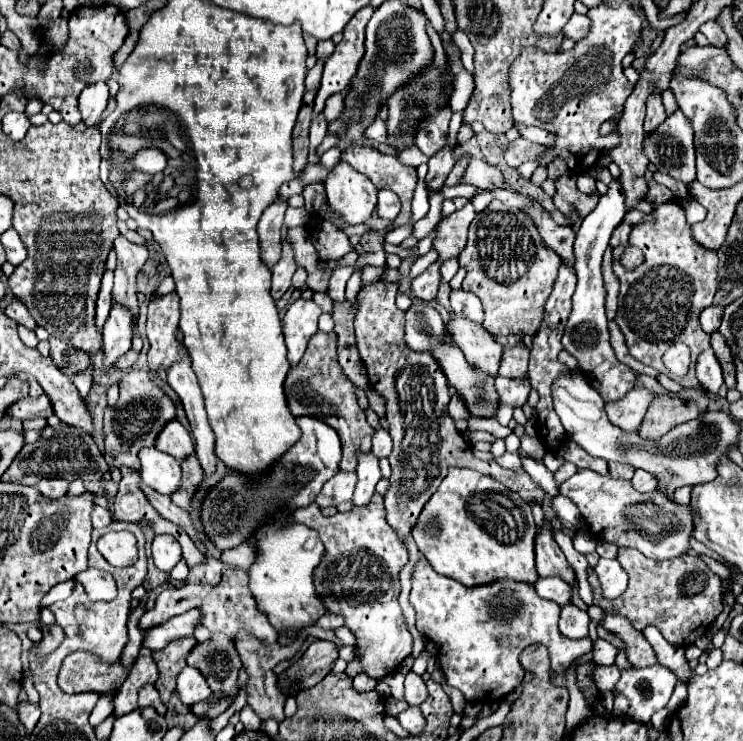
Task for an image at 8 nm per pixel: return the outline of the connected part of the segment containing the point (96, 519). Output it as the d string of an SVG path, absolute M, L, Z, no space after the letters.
M94 506L92 510L92 526L94 528L106 528L112 524L112 512L100 506Z

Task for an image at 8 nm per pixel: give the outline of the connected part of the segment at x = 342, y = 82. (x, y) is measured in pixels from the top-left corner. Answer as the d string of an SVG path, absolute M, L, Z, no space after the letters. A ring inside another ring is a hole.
M372 4L364 6L364 10L360 10L360 14L356 14L356 18L352 18L352 22L348 22L348 26L344 28L342 42L336 44L336 50L324 64L320 90L314 100L314 114L324 108L324 102L330 94L342 92L348 86L360 58L364 56L364 28L374 10L376 8Z

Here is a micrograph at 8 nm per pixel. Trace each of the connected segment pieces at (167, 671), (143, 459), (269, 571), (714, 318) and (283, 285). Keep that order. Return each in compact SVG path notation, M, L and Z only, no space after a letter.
M178 638L176 642L170 642L164 650L154 652L154 660L160 670L160 678L156 682L156 688L164 700L164 704L170 700L170 694L176 686L176 676L186 666L186 656L194 650L196 638Z
M156 448L138 452L142 482L162 494L172 494L180 484L180 462Z
M276 518L268 530L262 530L258 536L258 556L248 572L250 590L260 604L260 608L268 614L270 624L278 632L286 632L288 628L302 630L314 624L326 610L316 596L312 574L318 566L324 546L318 534L304 524L284 524Z
M708 306L706 310L702 310L700 314L700 326L706 334L714 334L720 328L720 320L722 320L722 306Z
M282 240L282 244L284 244L282 258L272 268L272 298L274 300L280 300L284 296L284 292L290 288L290 282L292 282L292 276L296 270L296 260L294 260L294 254L292 254L288 242Z

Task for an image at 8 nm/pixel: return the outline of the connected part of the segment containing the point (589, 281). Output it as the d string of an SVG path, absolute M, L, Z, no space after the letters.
M614 180L604 196L600 196L598 206L584 218L576 240L574 240L574 270L578 274L578 286L572 296L572 312L564 328L562 346L566 352L570 352L580 366L582 376L600 392L604 402L616 402L624 398L634 386L636 386L636 374L618 358L614 356L614 350L608 340L608 318L604 314L604 300L606 300L606 288L602 280L602 254L608 248L608 240L612 230L622 222L626 214L624 204L624 190L620 188L618 180Z

